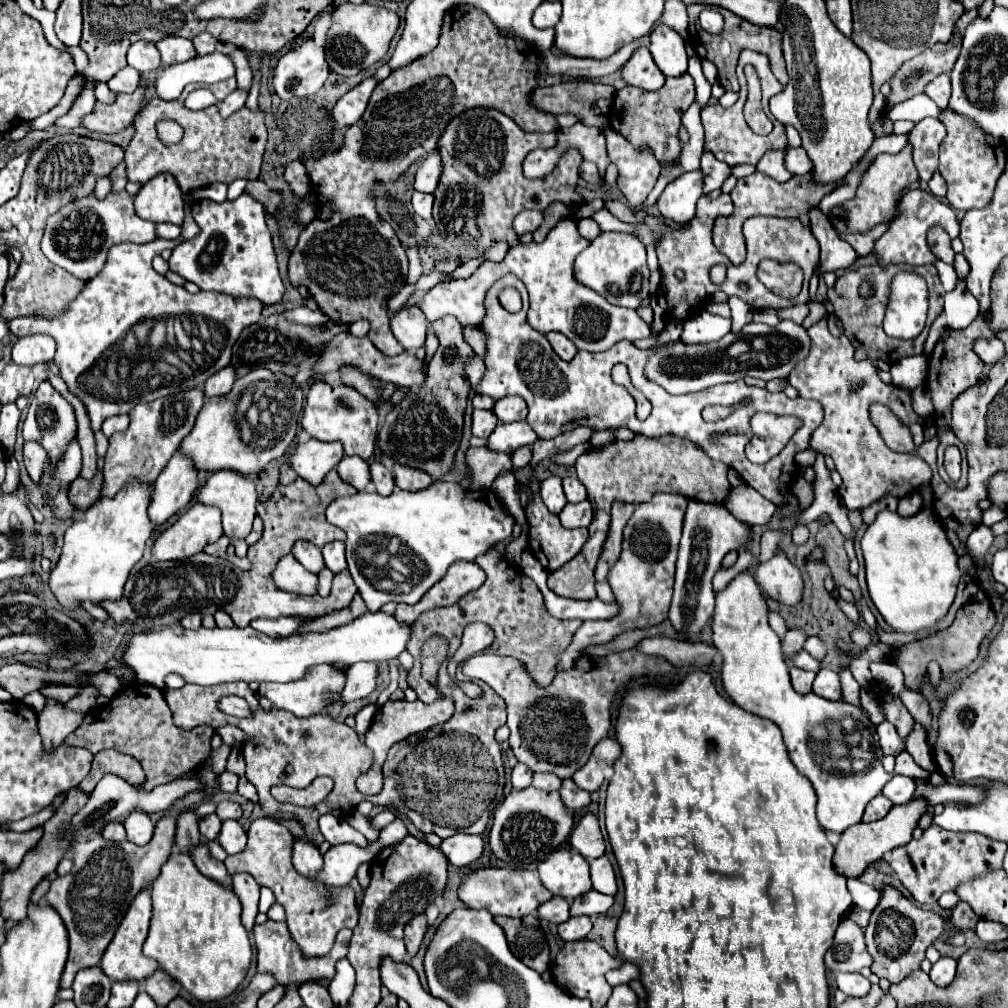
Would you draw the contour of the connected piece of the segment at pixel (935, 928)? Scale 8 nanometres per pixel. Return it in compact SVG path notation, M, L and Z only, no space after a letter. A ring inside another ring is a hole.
M882 885L882 889L880 889L880 901L878 901L876 909L872 911L868 927L864 929L866 947L868 947L868 953L874 959L872 973L876 973L878 977L888 979L890 983L900 983L910 973L914 973L916 969L920 969L920 963L924 959L926 949L930 945L934 945L938 937L948 935L950 929L954 929L954 927L958 931L974 929L976 921L980 921L980 917L976 917L976 913L972 913L972 907L968 903L960 901L958 905L954 905L950 909L950 917L944 919L944 917L940 917L934 911L916 907L896 887Z

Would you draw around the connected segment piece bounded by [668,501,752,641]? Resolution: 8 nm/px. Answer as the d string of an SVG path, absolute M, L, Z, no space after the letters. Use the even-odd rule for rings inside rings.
M700 501L688 503L684 533L682 533L680 553L676 563L674 597L668 615L674 629L680 635L684 635L684 639L690 641L696 639L712 617L712 609L714 609L712 579L720 569L724 555L730 551L740 551L740 547L748 547L750 541L752 541L752 527L744 521L738 521L724 505L700 503Z

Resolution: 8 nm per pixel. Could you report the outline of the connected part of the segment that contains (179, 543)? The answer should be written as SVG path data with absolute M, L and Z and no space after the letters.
M194 503L180 519L160 533L154 541L152 557L156 561L188 559L200 553L208 543L216 543L222 537L220 509Z

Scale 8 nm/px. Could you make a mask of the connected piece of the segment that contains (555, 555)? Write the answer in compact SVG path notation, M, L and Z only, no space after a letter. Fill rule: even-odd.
M532 477L532 481L530 481L532 499L526 503L526 517L528 517L528 525L530 525L528 547L546 571L556 571L580 553L580 549L584 547L584 543L588 539L588 529L586 527L584 529L564 529L560 525L558 515L548 513L548 507L544 507L544 503L540 501L540 487L538 485L540 485L540 481L536 477Z

